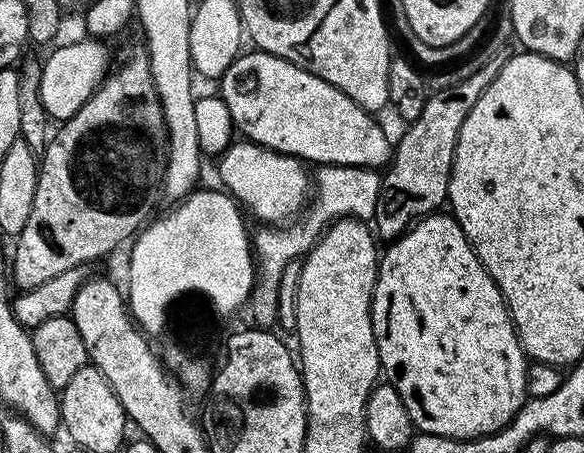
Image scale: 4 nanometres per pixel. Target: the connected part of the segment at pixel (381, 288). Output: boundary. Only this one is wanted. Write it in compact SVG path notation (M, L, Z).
M432 215L422 218L411 226L402 237L392 240L391 245L380 256L375 275L375 294L371 296L371 322L373 335L379 348L379 364L384 378L401 395L405 407L411 416L412 426L416 430L441 435L442 437L484 437L495 433L508 425L519 414L519 408L528 400L527 396L527 371L529 357L523 348L520 334L517 332L515 322L511 319L511 310L503 300L503 292L495 285L495 280L487 273L487 268L479 261L479 256L472 249L463 228L459 226L454 216L439 217Z

